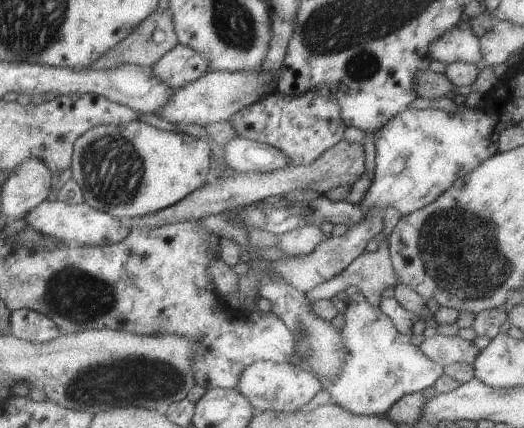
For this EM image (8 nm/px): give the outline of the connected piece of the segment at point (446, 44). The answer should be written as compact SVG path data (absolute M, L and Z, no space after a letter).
M465 16L460 26L436 41L431 47L434 60L445 65L469 62L478 65L482 61L481 39L472 30L470 18Z

